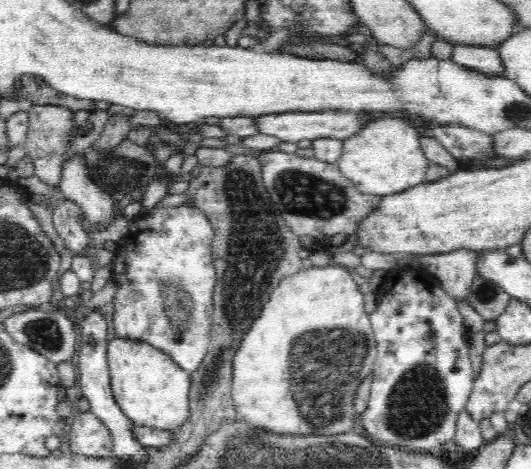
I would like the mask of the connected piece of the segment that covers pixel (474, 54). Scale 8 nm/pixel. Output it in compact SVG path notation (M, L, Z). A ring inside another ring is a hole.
M453 46L452 61L472 71L487 75L503 75L504 66L497 50L487 46Z

